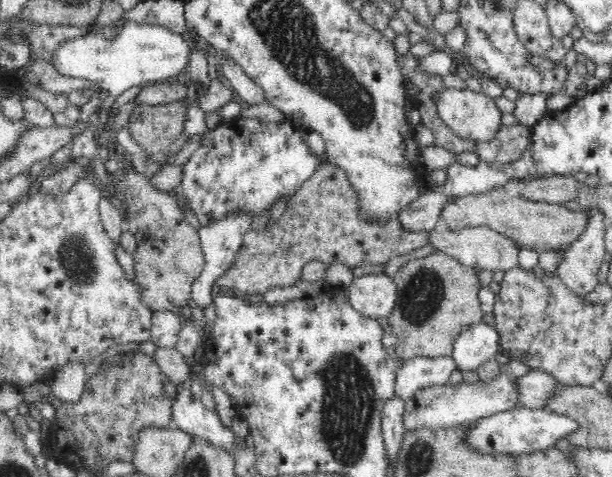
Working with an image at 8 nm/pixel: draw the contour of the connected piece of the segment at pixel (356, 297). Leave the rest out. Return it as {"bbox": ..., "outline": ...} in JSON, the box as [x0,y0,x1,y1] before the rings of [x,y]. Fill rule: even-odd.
{"bbox":[346,273,397,320],"outline":[[[380,273],[355,277],[346,293],[349,303],[358,313],[375,320],[388,317],[397,301],[397,285],[394,278]]]}

